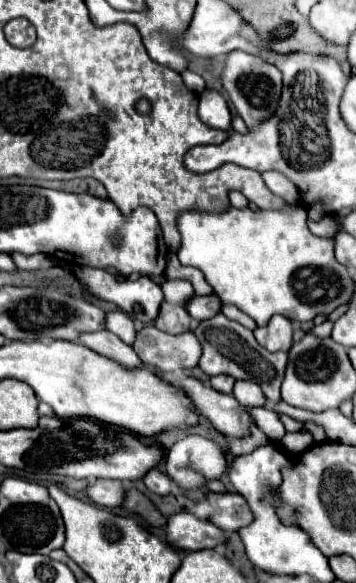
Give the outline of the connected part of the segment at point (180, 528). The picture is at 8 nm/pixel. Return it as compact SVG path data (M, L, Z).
M185 512L167 518L165 538L177 550L203 550L225 544L225 536L217 526Z

